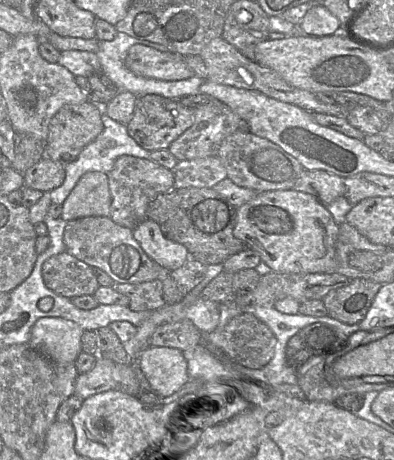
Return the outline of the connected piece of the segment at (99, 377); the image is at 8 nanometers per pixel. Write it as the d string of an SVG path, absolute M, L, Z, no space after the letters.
M97 357L94 367L87 373L79 374L74 394L83 399L91 395L115 389L113 369L116 363L104 357Z

